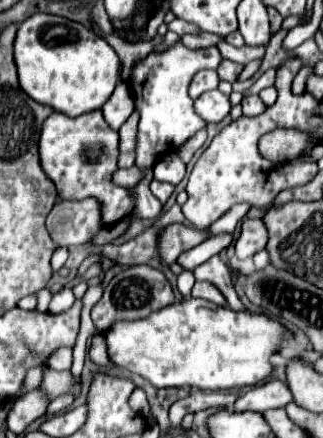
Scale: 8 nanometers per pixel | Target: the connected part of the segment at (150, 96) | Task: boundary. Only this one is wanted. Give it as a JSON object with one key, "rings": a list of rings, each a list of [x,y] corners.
{"rings":[[[177,41],[175,45],[167,47],[165,51],[151,51],[147,57],[135,61],[133,69],[131,69],[131,77],[129,77],[129,85],[133,89],[133,103],[135,103],[135,111],[139,113],[139,129],[137,129],[137,145],[135,145],[135,167],[143,173],[143,179],[135,185],[129,187],[129,195],[133,197],[133,213],[141,219],[153,219],[157,217],[157,213],[161,211],[161,203],[159,199],[149,191],[149,183],[153,179],[151,173],[151,165],[155,165],[157,155],[161,157],[165,151],[171,153],[171,149],[179,149],[189,137],[193,137],[199,129],[203,129],[207,123],[193,111],[193,99],[189,97],[189,81],[195,77],[197,71],[201,69],[217,69],[221,61],[221,53],[217,47],[205,47],[205,49],[189,49],[185,47],[181,41]]]}

